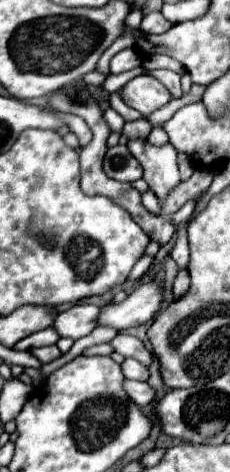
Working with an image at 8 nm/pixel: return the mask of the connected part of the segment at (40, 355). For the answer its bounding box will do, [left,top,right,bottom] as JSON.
[32,346,62,364]

